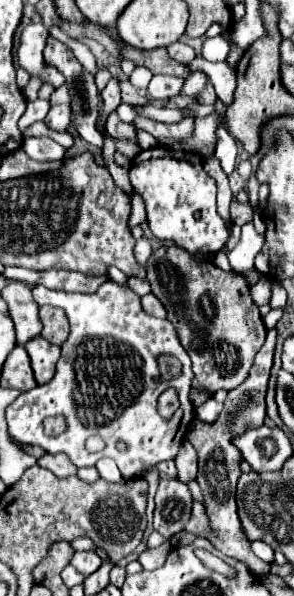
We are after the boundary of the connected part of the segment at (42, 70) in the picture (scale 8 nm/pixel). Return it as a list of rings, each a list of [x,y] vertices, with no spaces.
[[[42,23],[26,25],[22,31],[22,37],[20,37],[18,61],[20,61],[20,67],[30,71],[32,77],[42,75],[44,81],[50,81],[54,87],[60,87],[60,85],[65,84],[62,73],[54,67],[44,65],[42,51],[46,45],[46,37],[48,37],[48,31]]]

